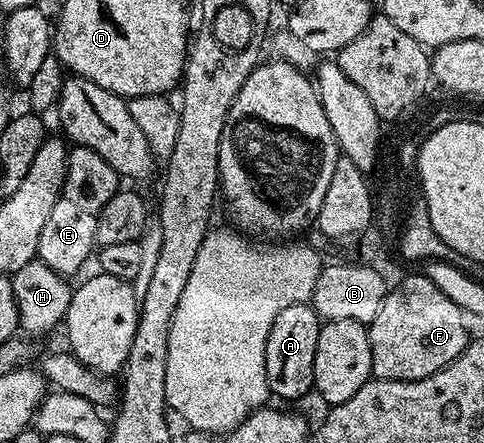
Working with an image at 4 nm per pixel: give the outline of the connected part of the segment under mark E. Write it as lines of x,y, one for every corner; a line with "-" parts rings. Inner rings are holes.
81,146
69,149
66,158
66,177
60,198
56,198
56,206
52,206
52,214
48,214
48,222
44,222
44,230
40,230
40,242
38,243
37,259
44,261
52,270
56,270
61,276
74,278
74,275
86,264
86,259
91,259
96,248
96,222
100,218
100,210
109,200
120,191
120,177
96,150
88,150

